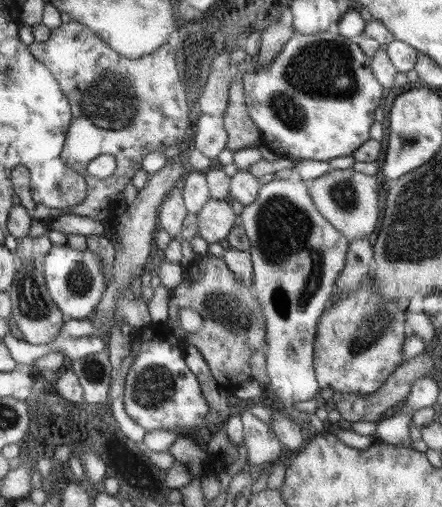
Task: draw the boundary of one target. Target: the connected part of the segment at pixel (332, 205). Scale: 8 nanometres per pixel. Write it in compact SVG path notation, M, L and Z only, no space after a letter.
M332 167L328 173L314 179L309 194L318 211L345 239L352 242L363 237L368 238L368 235L376 229L380 217L376 187L378 187L376 176L355 171L354 168L341 170Z

